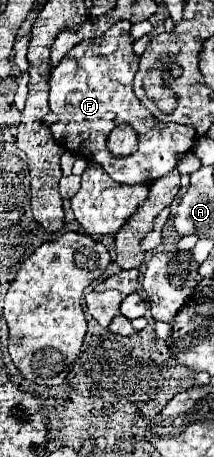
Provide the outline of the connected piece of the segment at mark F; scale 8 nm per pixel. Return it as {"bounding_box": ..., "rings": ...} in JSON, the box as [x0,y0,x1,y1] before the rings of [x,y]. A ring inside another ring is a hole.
{"bounding_box":[49,20,197,184],"rings":[[[121,20],[117,24],[113,24],[101,38],[93,38],[93,40],[83,40],[77,46],[73,46],[67,56],[61,60],[59,66],[53,68],[51,72],[51,94],[49,94],[49,106],[51,112],[55,112],[59,116],[59,122],[55,122],[51,126],[53,138],[71,154],[75,156],[83,156],[87,160],[93,160],[97,164],[101,164],[105,168],[105,172],[119,184],[151,184],[161,176],[167,176],[173,168],[175,168],[175,156],[181,152],[187,152],[195,146],[197,142],[197,132],[195,128],[189,125],[177,123],[165,123],[157,120],[153,114],[147,112],[147,108],[143,106],[143,102],[135,96],[133,92],[133,76],[137,74],[137,64],[139,64],[139,56],[133,52],[133,38],[129,34],[131,24],[127,20]],[[121,124],[129,124],[135,128],[137,132],[137,150],[129,156],[113,156],[107,150],[107,138],[111,134],[111,130],[115,126]]]}

